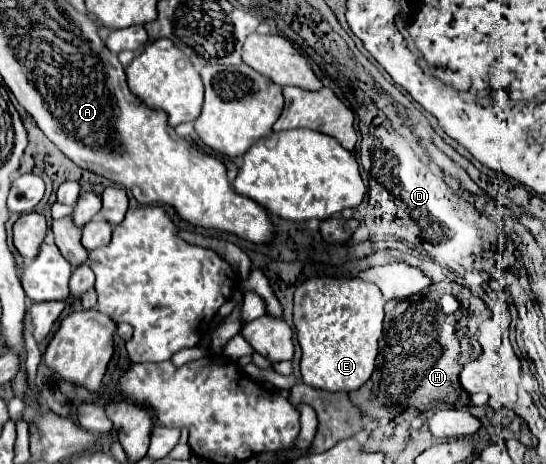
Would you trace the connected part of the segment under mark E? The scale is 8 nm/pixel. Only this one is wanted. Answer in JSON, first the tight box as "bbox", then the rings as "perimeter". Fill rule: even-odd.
{"bbox":[294,277,384,391],"perimeter":[[[312,277],[298,285],[294,293],[294,327],[296,337],[302,347],[302,381],[306,385],[326,389],[326,391],[354,391],[368,381],[374,371],[376,355],[378,355],[378,339],[382,337],[382,321],[384,321],[384,295],[374,283],[362,281],[358,277],[352,279],[336,279],[336,277]]]}

